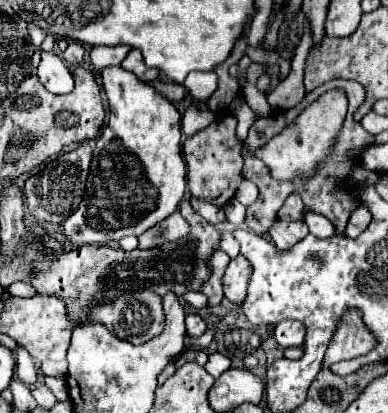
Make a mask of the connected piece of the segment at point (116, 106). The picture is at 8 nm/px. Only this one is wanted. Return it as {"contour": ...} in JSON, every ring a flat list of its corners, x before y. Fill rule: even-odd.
{"contour":[[122,67,100,69,100,77,106,97,110,101,110,119,96,141,90,175,86,179,86,195,80,207,64,221,64,233,70,237,74,245,90,245,90,243,106,245,126,235,138,237,152,225,170,217,178,209,178,203,186,193,186,165,180,147,182,131,180,131,178,109,168,99,158,95,154,87,146,85,144,81,124,71]]}

